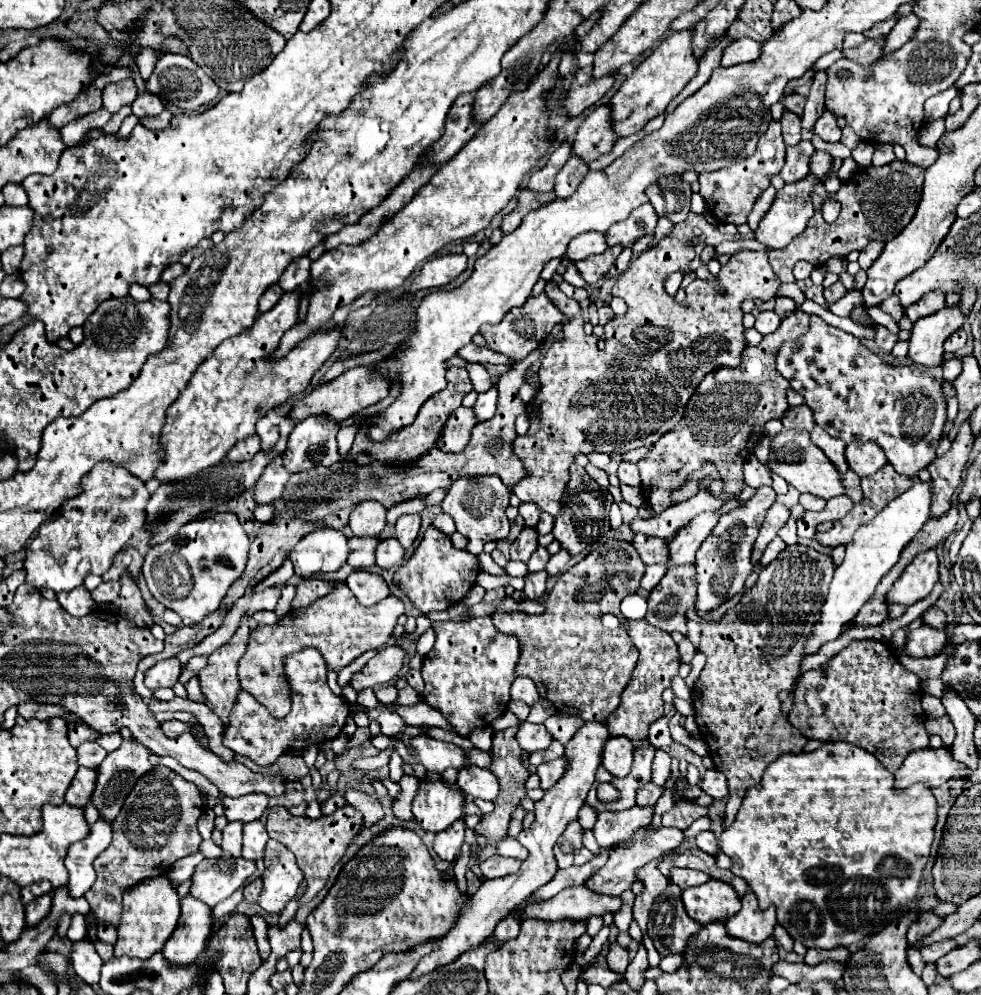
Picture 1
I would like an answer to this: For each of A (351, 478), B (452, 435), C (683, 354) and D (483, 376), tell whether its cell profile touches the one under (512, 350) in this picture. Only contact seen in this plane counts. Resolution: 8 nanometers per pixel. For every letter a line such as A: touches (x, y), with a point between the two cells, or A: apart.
A: touches (530, 352)
B: apart
C: touches (555, 306)
D: apart

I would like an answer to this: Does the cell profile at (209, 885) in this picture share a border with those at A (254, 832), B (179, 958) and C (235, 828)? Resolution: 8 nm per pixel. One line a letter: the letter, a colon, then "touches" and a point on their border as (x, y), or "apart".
A: touches (247, 859)
B: touches (201, 900)
C: touches (231, 855)

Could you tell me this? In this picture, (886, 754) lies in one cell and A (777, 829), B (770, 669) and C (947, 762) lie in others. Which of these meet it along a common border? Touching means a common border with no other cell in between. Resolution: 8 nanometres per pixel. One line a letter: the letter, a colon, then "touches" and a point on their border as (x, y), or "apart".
A: touches (865, 750)
B: touches (796, 728)
C: touches (907, 756)

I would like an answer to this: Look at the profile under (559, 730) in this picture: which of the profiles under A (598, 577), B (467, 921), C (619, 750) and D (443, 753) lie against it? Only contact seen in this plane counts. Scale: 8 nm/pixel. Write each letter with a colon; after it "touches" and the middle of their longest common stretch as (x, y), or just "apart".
A: touches (572, 714)
B: touches (575, 734)
C: apart
D: apart

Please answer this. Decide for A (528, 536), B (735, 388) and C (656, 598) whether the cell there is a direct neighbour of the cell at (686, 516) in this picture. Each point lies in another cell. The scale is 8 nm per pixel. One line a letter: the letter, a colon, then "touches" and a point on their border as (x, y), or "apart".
A: apart
B: touches (666, 508)
C: apart

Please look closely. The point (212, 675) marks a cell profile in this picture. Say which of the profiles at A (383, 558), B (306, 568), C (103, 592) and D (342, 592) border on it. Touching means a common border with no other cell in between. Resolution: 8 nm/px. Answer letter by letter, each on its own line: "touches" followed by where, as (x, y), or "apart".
A: apart
B: apart
C: apart
D: touches (239, 661)

